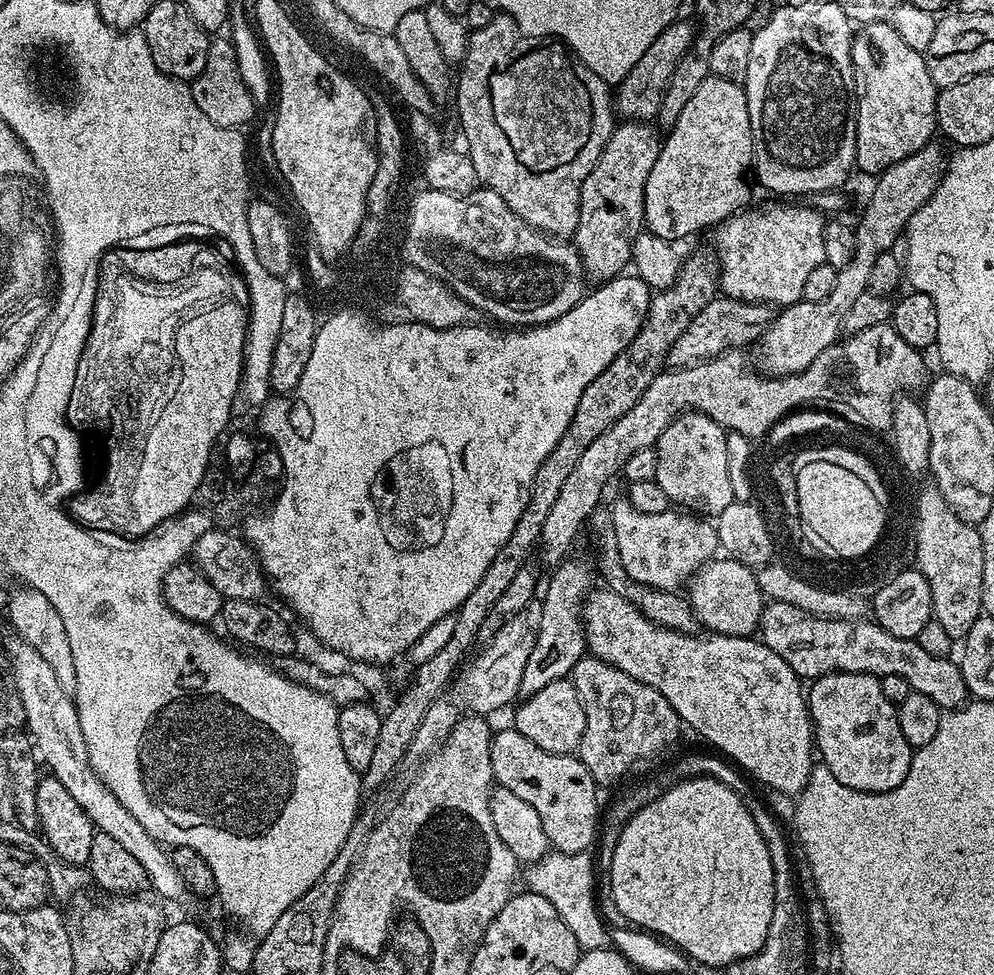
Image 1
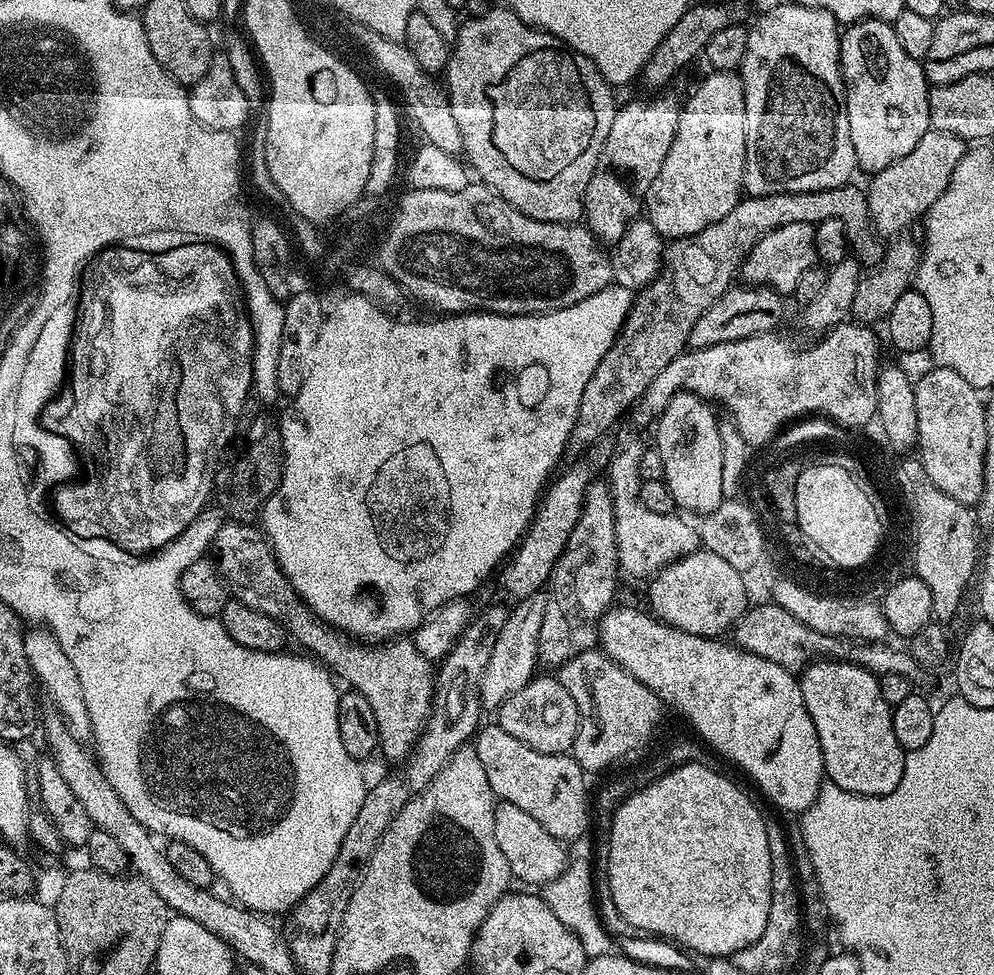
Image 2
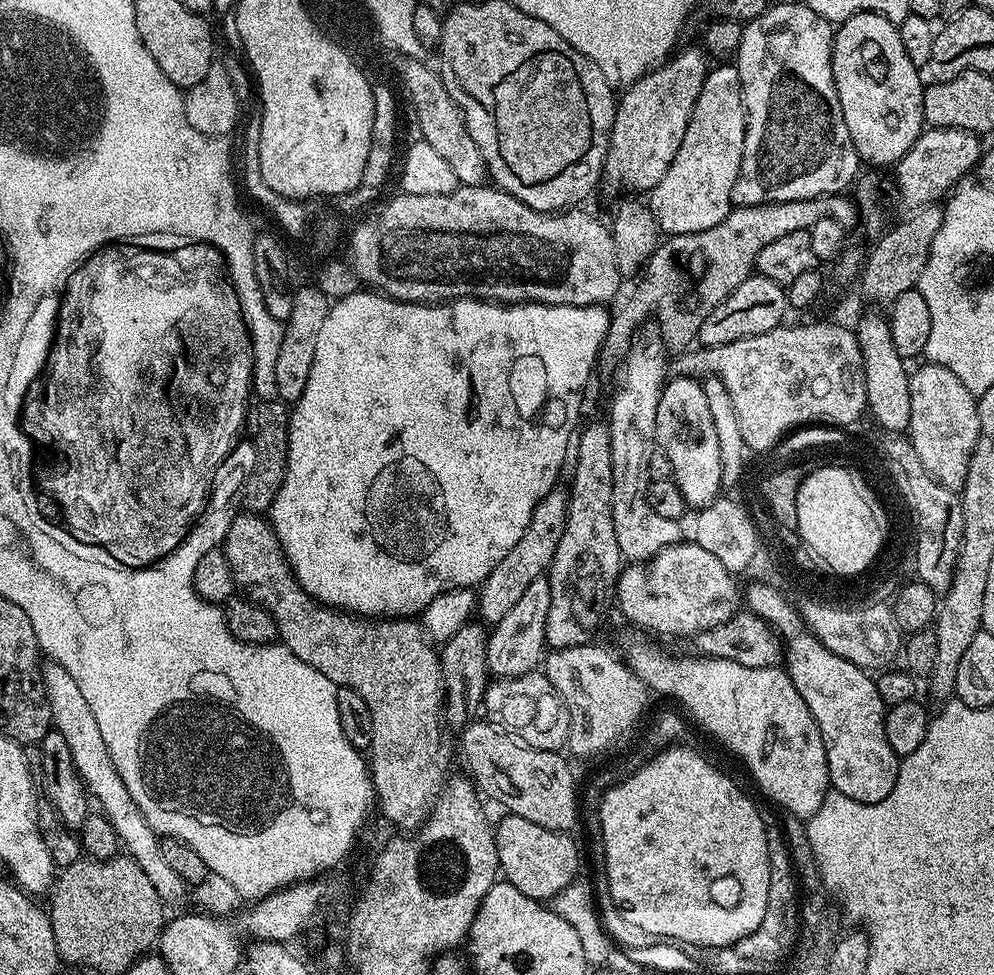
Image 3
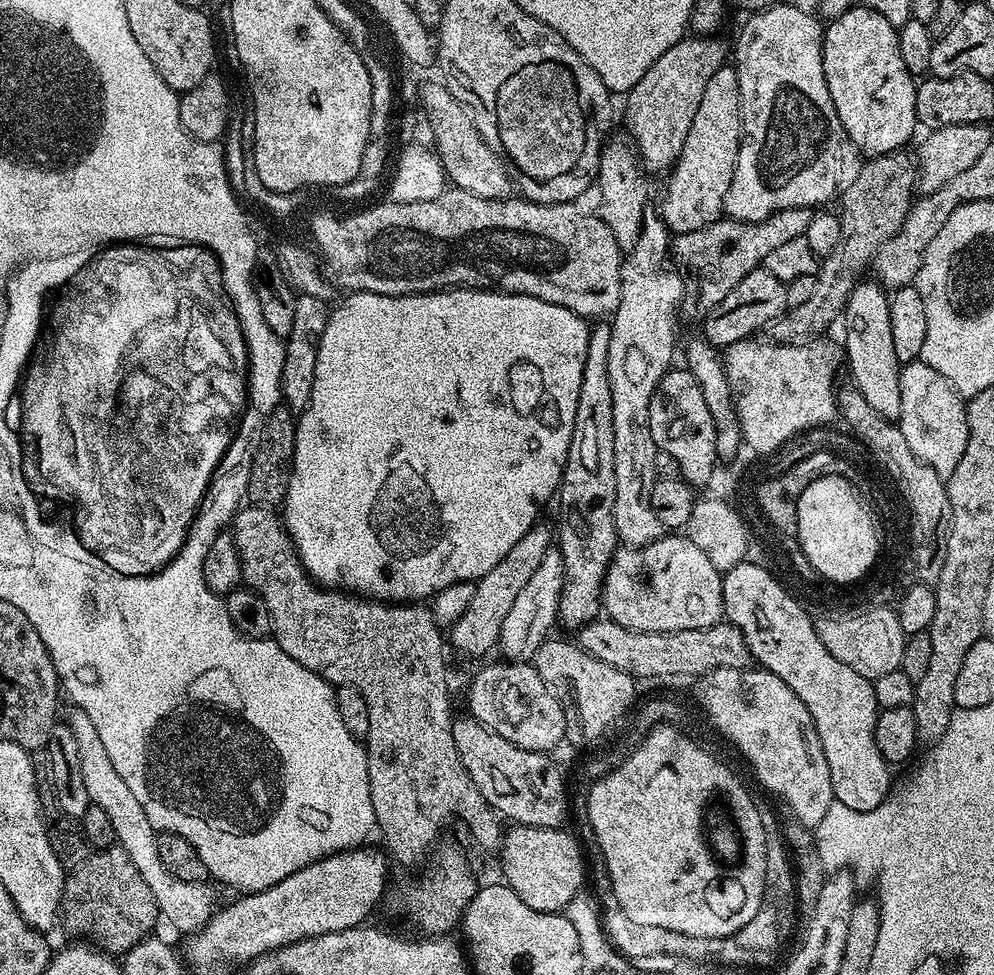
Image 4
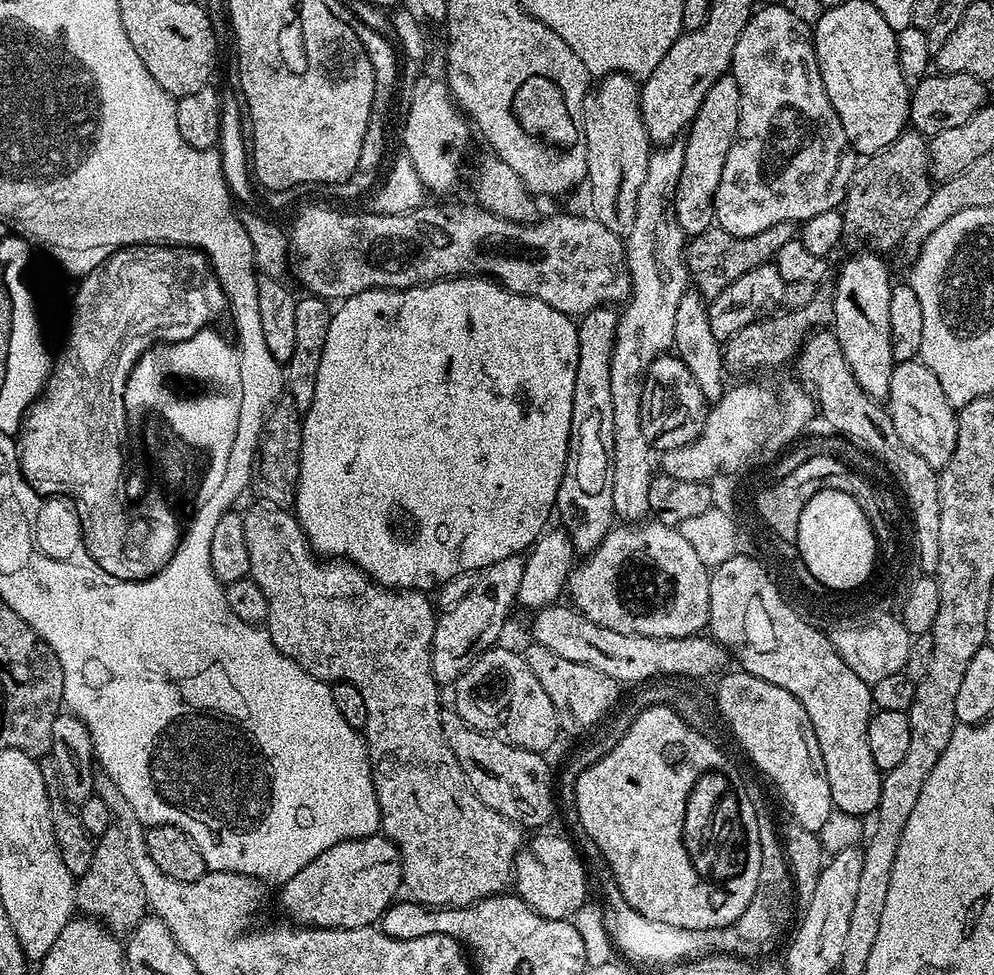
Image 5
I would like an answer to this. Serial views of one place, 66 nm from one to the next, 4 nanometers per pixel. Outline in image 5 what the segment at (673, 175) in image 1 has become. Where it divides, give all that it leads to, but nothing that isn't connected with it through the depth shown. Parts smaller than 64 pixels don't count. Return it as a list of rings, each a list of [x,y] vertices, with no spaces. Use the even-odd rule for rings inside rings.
[[[726,74],[718,78],[718,82],[710,86],[710,90],[706,90],[706,98],[702,98],[702,106],[698,106],[698,114],[689,124],[683,141],[682,178],[678,178],[674,214],[685,237],[697,236],[713,227],[714,194],[718,190],[718,182],[722,182],[722,169],[726,166],[732,143],[736,141],[739,117],[738,82],[730,74]]]

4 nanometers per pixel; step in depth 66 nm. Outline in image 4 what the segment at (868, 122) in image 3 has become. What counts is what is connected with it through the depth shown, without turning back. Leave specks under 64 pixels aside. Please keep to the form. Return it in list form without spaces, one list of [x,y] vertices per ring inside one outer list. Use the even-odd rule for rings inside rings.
[[[851,8],[846,10],[841,16],[831,17],[827,21],[824,30],[824,45],[822,46],[822,70],[826,74],[826,86],[830,90],[830,98],[834,102],[834,110],[838,110],[838,118],[843,135],[857,148],[860,152],[865,152],[865,157],[881,156],[882,154],[890,154],[891,152],[899,152],[905,147],[904,143],[915,134],[918,129],[918,121],[916,119],[916,86],[917,81],[914,79],[914,73],[909,64],[902,62],[902,54],[898,50],[898,38],[896,37],[897,29],[893,28],[890,22],[886,22],[886,18],[882,18],[882,14],[878,14],[875,8]]]

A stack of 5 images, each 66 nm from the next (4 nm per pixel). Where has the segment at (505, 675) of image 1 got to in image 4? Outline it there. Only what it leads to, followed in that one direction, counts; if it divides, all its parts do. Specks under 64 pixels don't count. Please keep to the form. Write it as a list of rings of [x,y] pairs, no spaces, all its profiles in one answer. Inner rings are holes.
[[[553,546],[548,549],[548,553],[538,565],[538,570],[534,570],[534,575],[527,580],[526,586],[518,593],[518,598],[514,598],[514,606],[506,613],[506,622],[502,622],[500,631],[499,651],[504,651],[503,659],[508,662],[528,662],[542,646],[542,642],[549,639],[552,627],[557,627],[560,615],[560,591],[564,585],[564,563],[560,557],[559,547]]]

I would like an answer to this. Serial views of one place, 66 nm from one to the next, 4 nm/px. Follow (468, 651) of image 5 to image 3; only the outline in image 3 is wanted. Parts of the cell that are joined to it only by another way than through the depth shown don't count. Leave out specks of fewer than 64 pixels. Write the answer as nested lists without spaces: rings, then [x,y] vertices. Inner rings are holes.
[[[563,487],[553,488],[542,502],[534,506],[534,514],[530,514],[530,526],[526,526],[526,534],[518,538],[514,550],[494,566],[494,570],[478,588],[478,616],[485,625],[495,626],[510,614],[510,609],[526,594],[530,582],[541,579],[552,564],[554,550],[558,550],[558,542],[562,542],[562,530],[566,530],[566,514],[568,513],[568,493]]]

